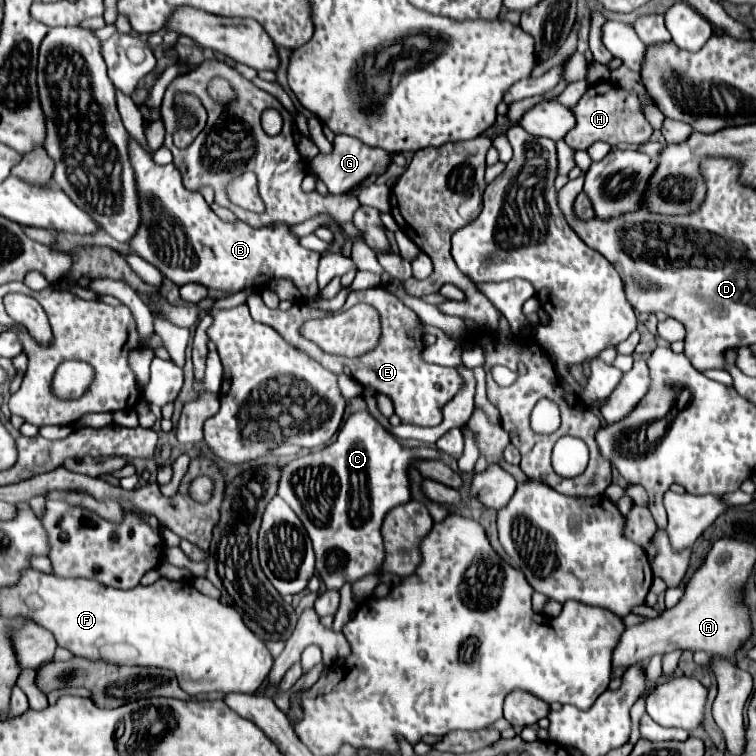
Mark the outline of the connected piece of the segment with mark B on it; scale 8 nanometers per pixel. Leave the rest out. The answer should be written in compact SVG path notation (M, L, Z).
M131 136L129 138L129 160L135 170L137 180L137 194L141 196L141 228L137 230L135 240L129 242L131 250L141 256L145 262L153 264L161 270L163 276L173 280L175 284L199 282L209 286L211 290L235 294L247 286L263 286L271 278L291 278L295 286L301 290L303 298L315 300L319 294L317 286L317 266L319 266L319 252L307 250L299 246L299 240L289 232L285 224L273 224L263 228L253 228L241 220L237 222L223 222L205 202L205 198L197 192L189 192L183 182L181 174L173 164L159 166L151 160L151 154Z

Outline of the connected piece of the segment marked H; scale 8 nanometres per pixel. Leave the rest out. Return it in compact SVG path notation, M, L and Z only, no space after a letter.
M601 82L589 86L587 92L581 96L581 100L573 106L573 116L577 124L565 136L565 142L577 150L587 150L593 142L599 140L609 142L611 146L617 146L619 142L639 146L647 142L653 134L653 128L649 126L649 122L641 112L641 100L613 82Z

